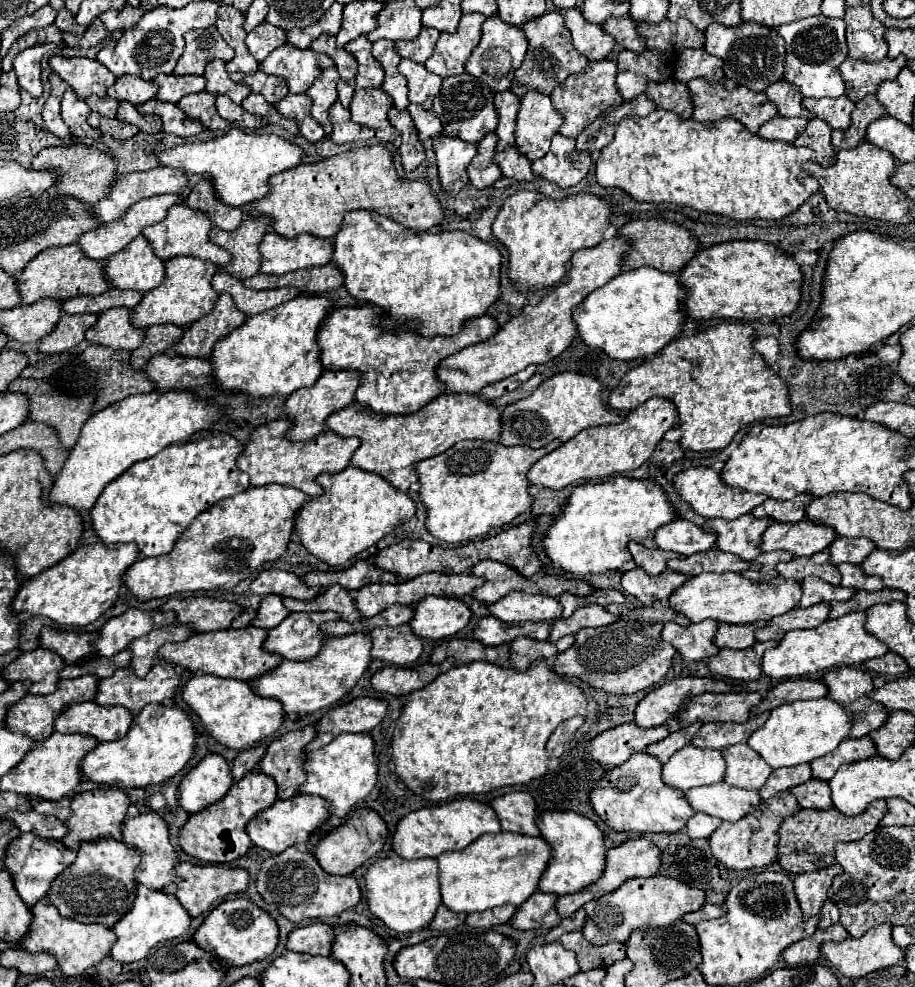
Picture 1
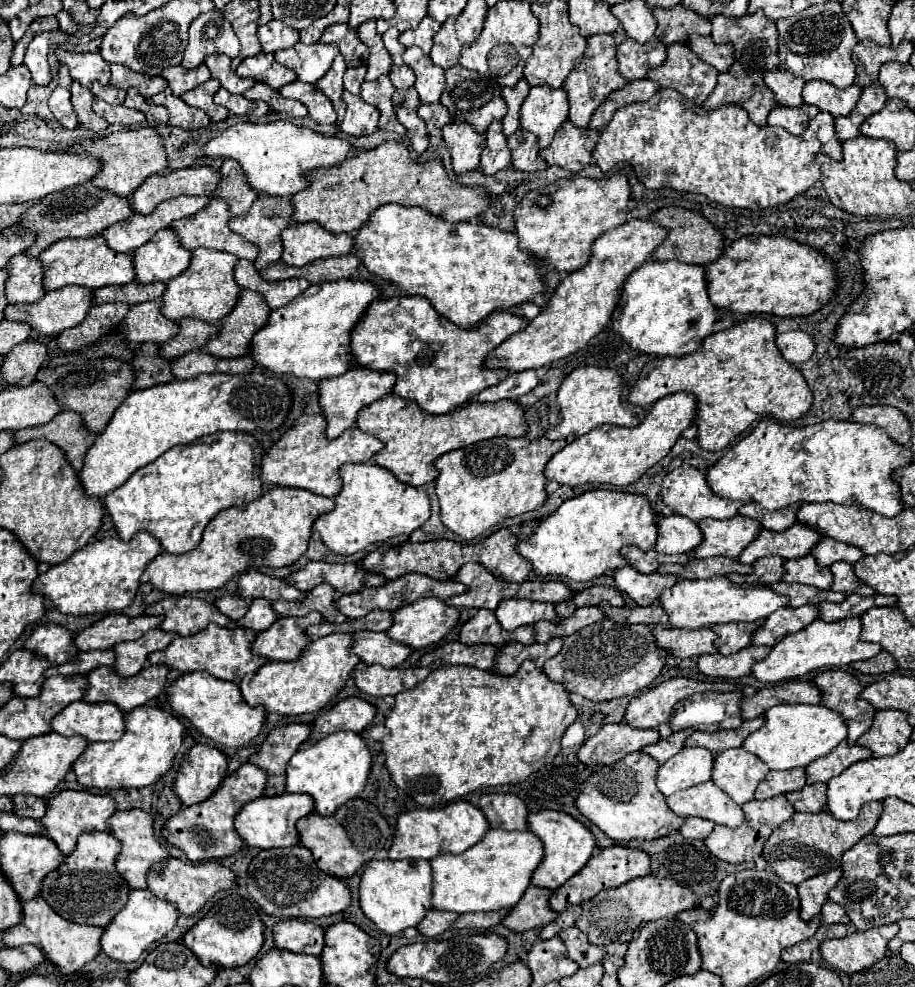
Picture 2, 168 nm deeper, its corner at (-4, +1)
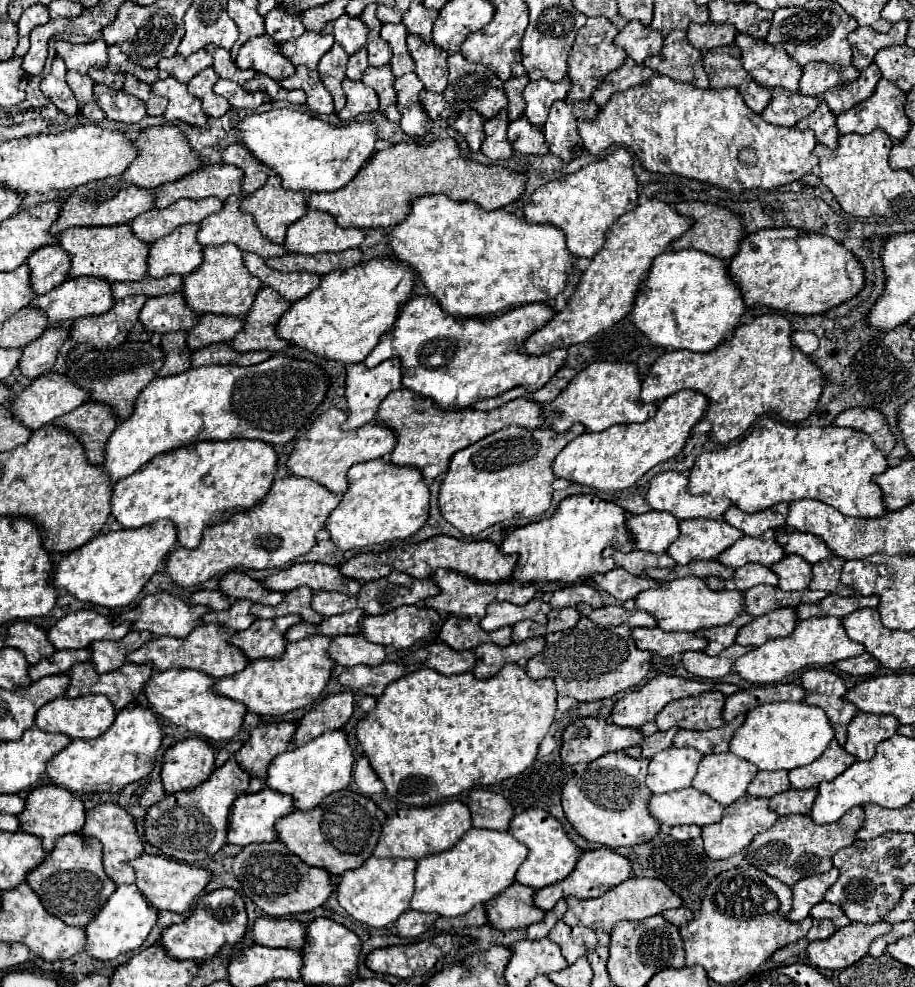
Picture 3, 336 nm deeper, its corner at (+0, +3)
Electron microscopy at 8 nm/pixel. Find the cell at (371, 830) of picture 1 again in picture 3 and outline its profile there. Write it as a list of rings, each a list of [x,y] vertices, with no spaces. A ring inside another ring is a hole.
[[[342,790],[326,796],[314,810],[290,812],[282,820],[278,820],[276,830],[278,838],[288,844],[290,852],[300,856],[306,864],[324,868],[330,874],[340,876],[346,870],[358,868],[372,856],[382,832],[382,822],[376,818],[376,810],[378,806],[370,798],[352,790]]]

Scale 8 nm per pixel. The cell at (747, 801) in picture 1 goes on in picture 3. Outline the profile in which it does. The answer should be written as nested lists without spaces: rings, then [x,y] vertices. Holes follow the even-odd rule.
[[[690,786],[684,790],[658,794],[650,798],[650,812],[662,824],[678,826],[678,824],[716,824],[724,816],[724,806],[712,800],[708,794]]]

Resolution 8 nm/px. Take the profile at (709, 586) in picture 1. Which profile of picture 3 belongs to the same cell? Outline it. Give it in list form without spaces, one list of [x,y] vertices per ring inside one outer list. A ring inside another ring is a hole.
[[[678,578],[672,582],[664,582],[656,590],[646,590],[638,594],[636,608],[650,612],[658,626],[666,632],[696,632],[702,628],[724,626],[730,624],[736,616],[744,614],[746,602],[744,592],[738,590],[710,590],[702,578]]]

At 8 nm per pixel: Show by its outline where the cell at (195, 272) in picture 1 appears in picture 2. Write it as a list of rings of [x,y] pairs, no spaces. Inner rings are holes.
[[[196,248],[192,252],[192,262],[188,270],[166,284],[166,292],[162,296],[162,314],[170,320],[192,316],[210,324],[220,324],[222,318],[226,318],[230,310],[234,310],[240,298],[240,286],[234,282],[236,262],[238,258],[234,258],[230,252]]]

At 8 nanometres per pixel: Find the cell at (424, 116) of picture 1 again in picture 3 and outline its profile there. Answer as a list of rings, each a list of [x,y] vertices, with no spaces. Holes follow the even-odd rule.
[[[422,90],[420,96],[422,96],[424,112],[426,112],[432,120],[440,120],[440,118],[442,118],[442,112],[444,112],[444,108],[446,108],[444,96],[442,96],[442,94],[432,94],[432,92],[426,92],[426,90]]]

